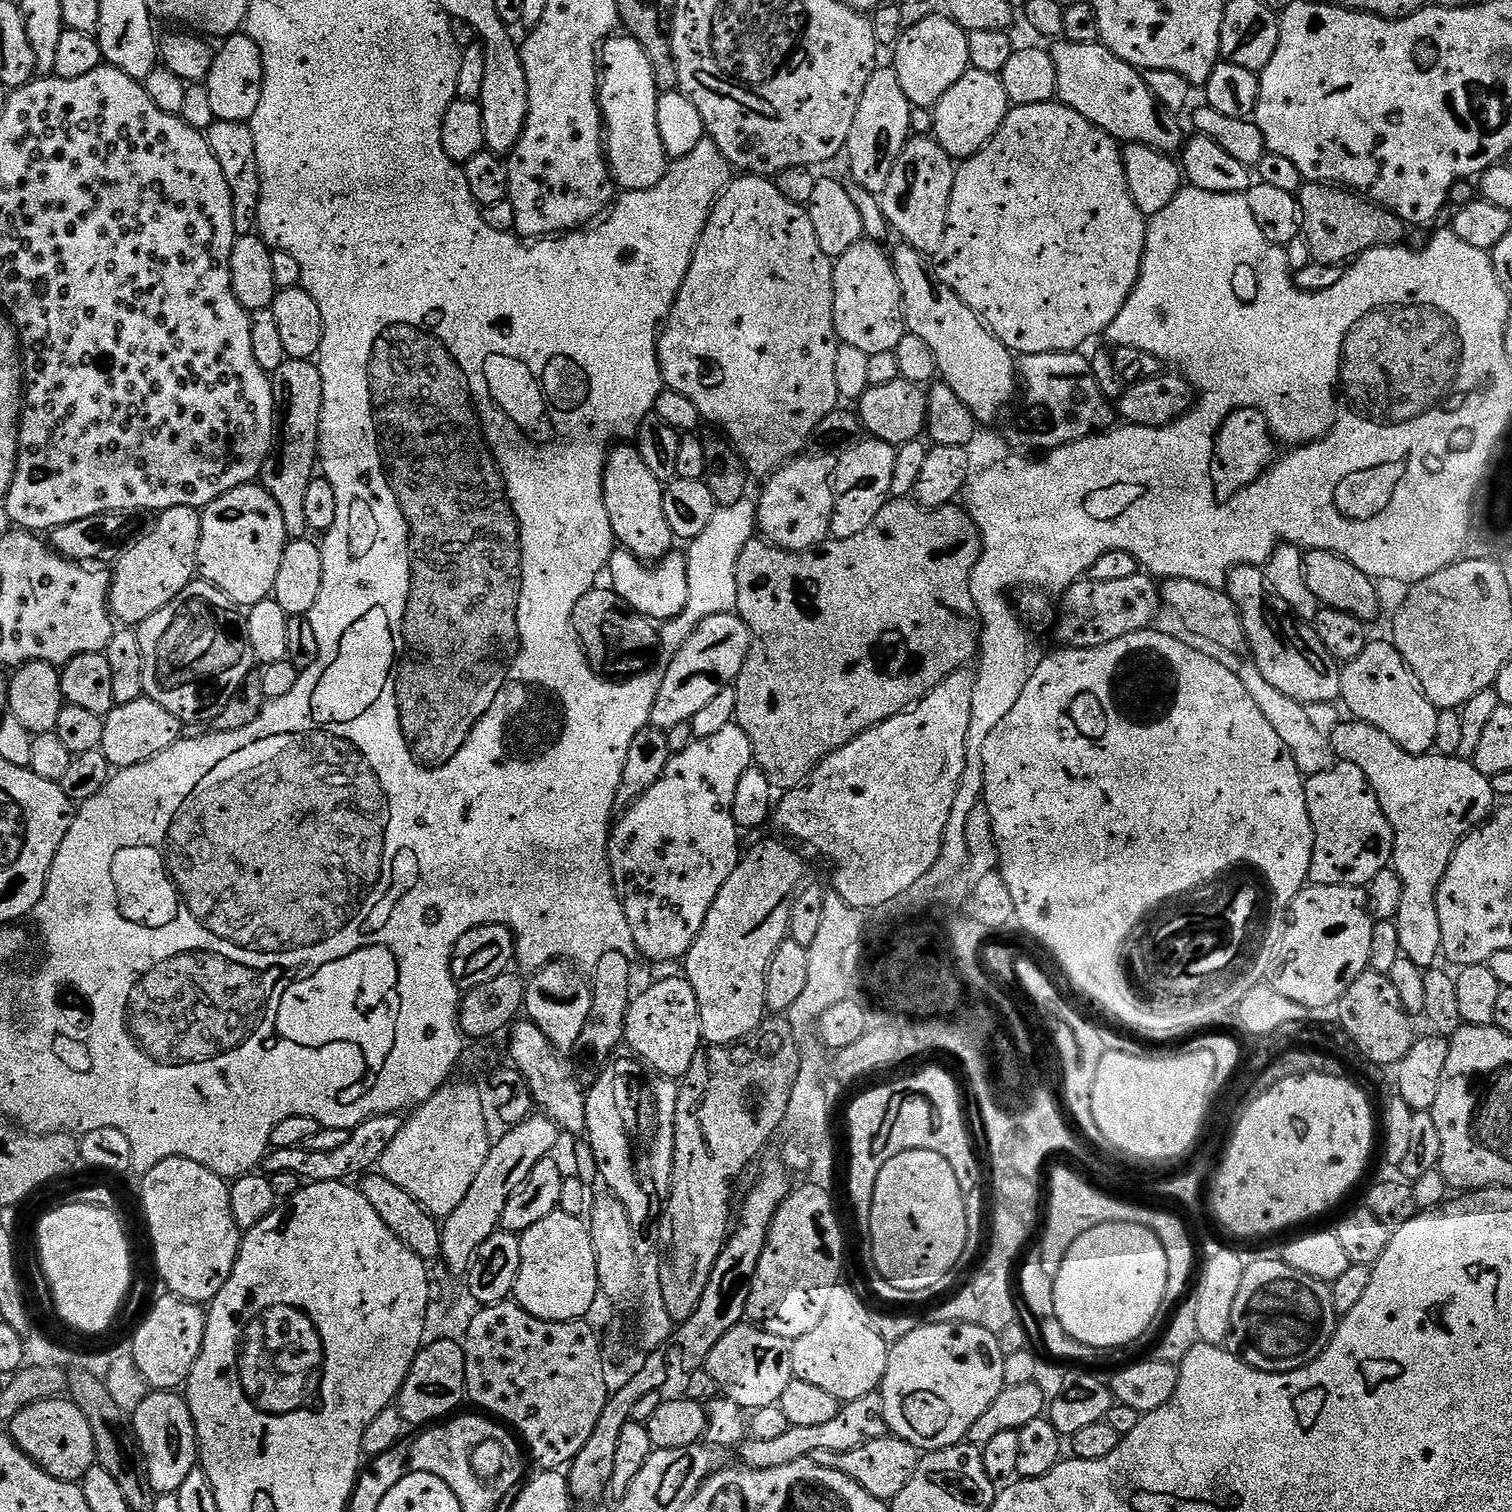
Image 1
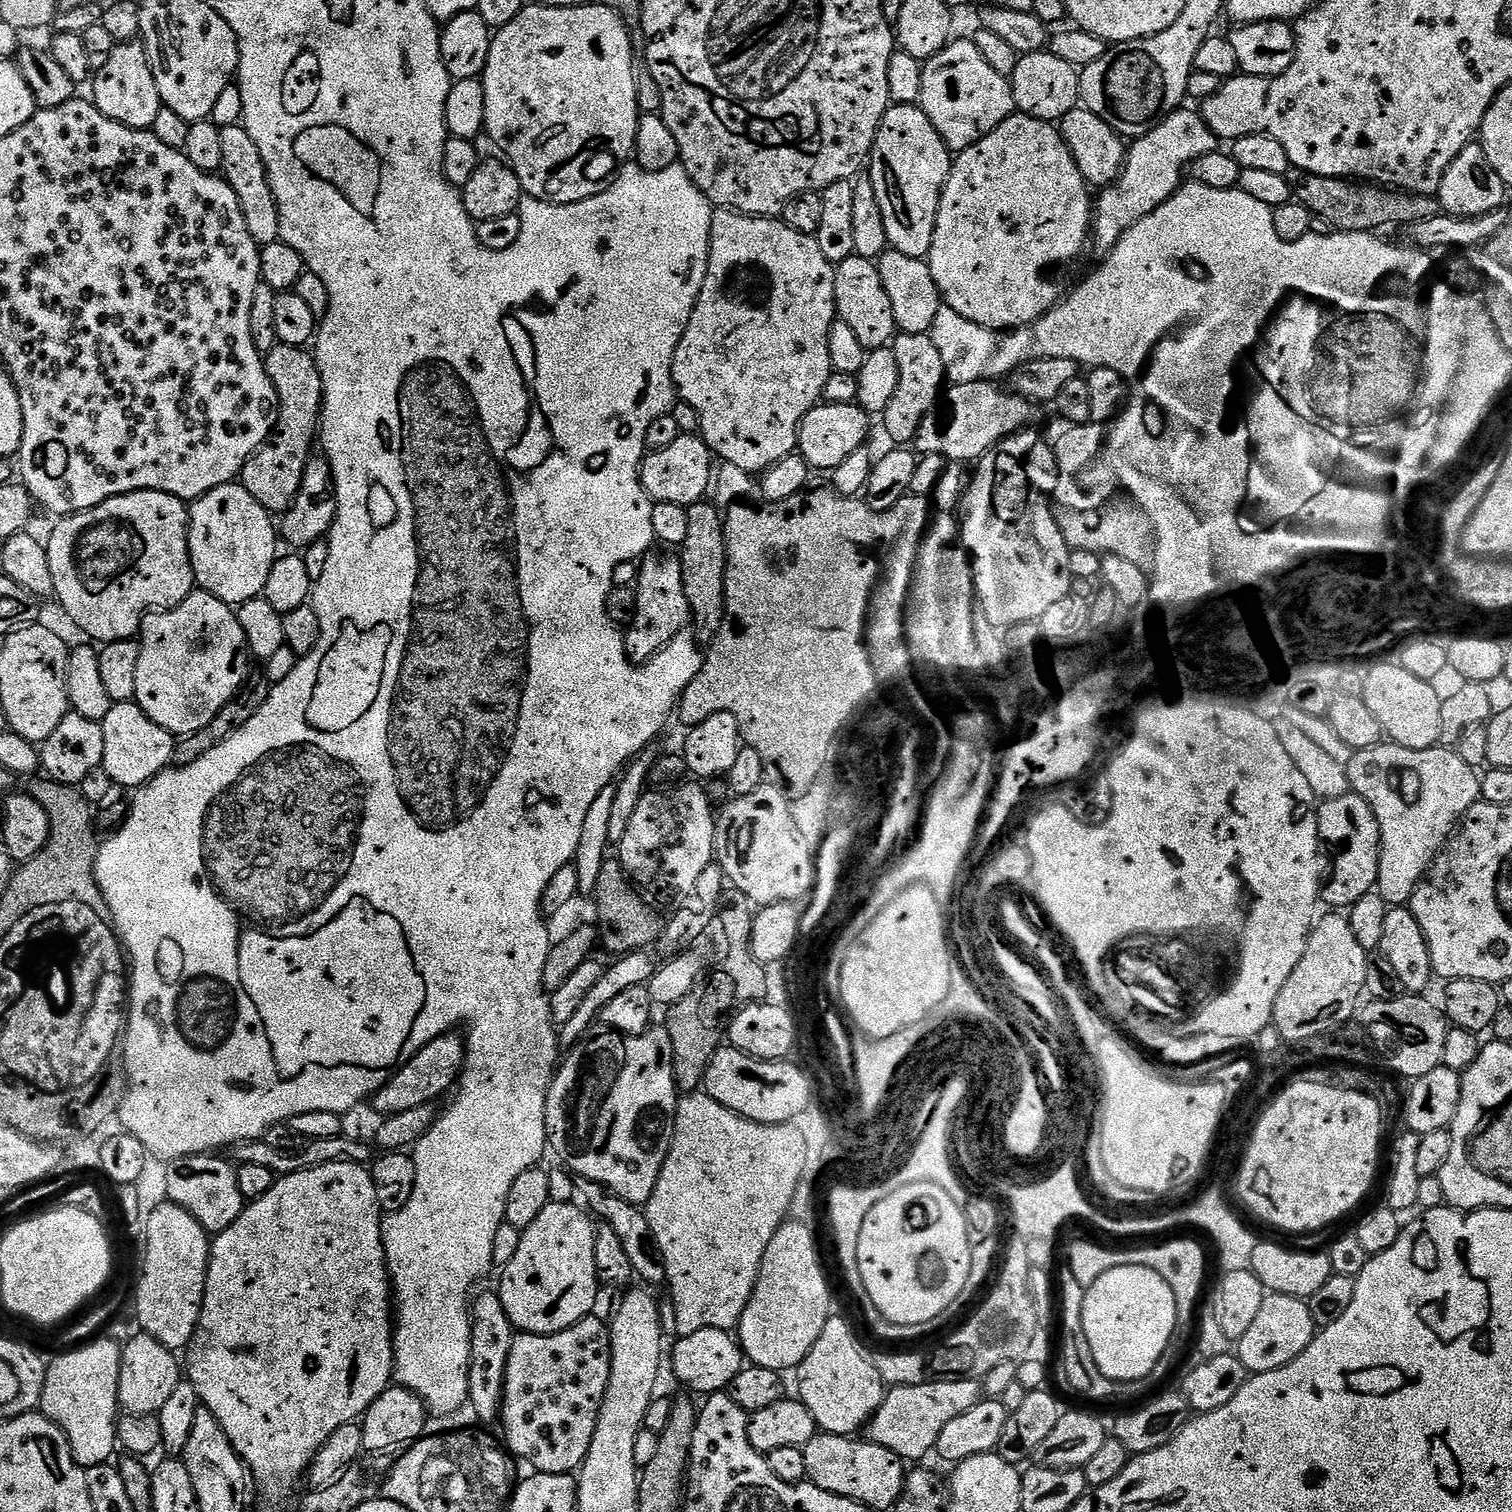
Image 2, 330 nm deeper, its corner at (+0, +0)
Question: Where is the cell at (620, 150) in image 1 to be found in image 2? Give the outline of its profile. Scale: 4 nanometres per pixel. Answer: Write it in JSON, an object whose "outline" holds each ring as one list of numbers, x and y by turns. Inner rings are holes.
{"outline":[[543,2,529,3,510,22,510,26,499,29,493,35,489,58,482,79,486,90,486,122,484,132,492,139,497,149,501,148,503,159,512,165,518,174,518,182,524,187,525,193,539,200,549,200,551,204,577,204,591,196,597,196,604,191,606,185,617,175,618,169,625,162,633,159,636,150,636,131,642,115,636,101,636,73,637,65,632,65,632,40,628,37,628,28,625,21,611,12,603,2,586,2,582,6,573,8,559,8,546,6]]}

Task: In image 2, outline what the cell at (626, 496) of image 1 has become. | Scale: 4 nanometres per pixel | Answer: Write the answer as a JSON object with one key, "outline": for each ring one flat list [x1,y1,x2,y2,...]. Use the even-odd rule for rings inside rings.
{"outline":[[679,559,647,560,638,568,638,579,634,585,636,610,632,613,629,632,626,632,628,659,637,666,647,663,652,656,667,648,679,632,685,631,690,620]]}

